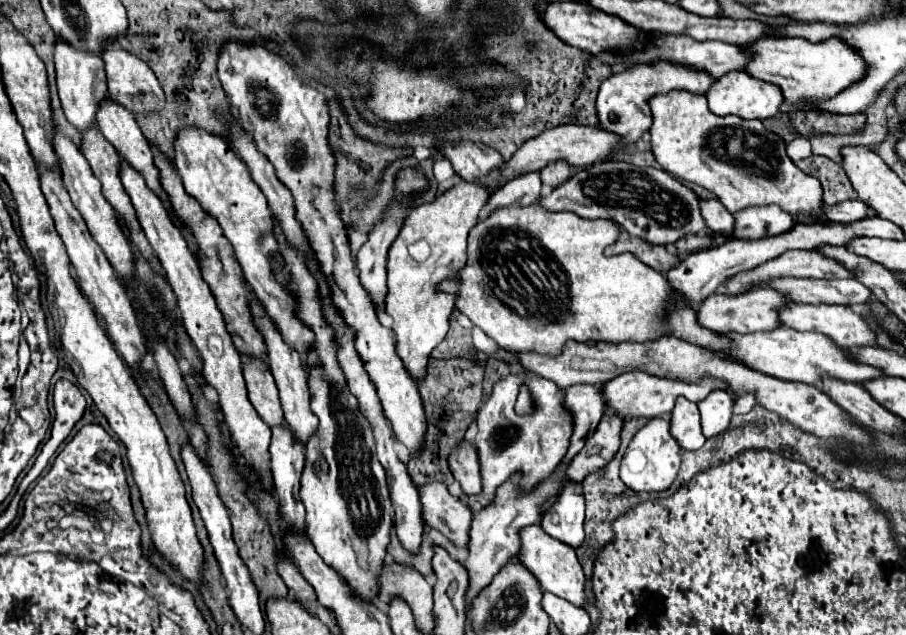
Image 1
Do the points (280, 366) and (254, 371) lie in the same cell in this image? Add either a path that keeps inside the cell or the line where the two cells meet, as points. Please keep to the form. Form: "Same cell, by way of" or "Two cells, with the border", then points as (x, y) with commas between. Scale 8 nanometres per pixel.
Two cells, with the border (268, 363), (271, 374), (273, 374), (273, 378), (275, 379), (277, 388), (279, 389), (279, 398), (284, 414), (284, 423)

